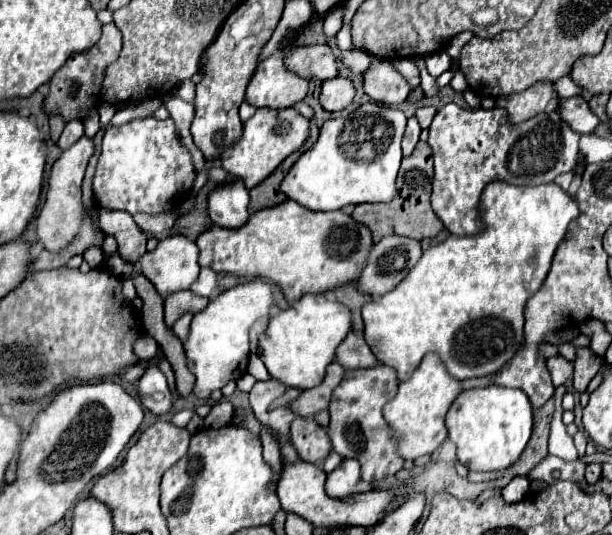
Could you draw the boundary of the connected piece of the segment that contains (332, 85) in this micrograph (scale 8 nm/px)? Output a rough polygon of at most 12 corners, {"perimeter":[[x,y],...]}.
{"perimeter":[[349,79],[321,83],[321,107],[343,111],[355,97]]}

